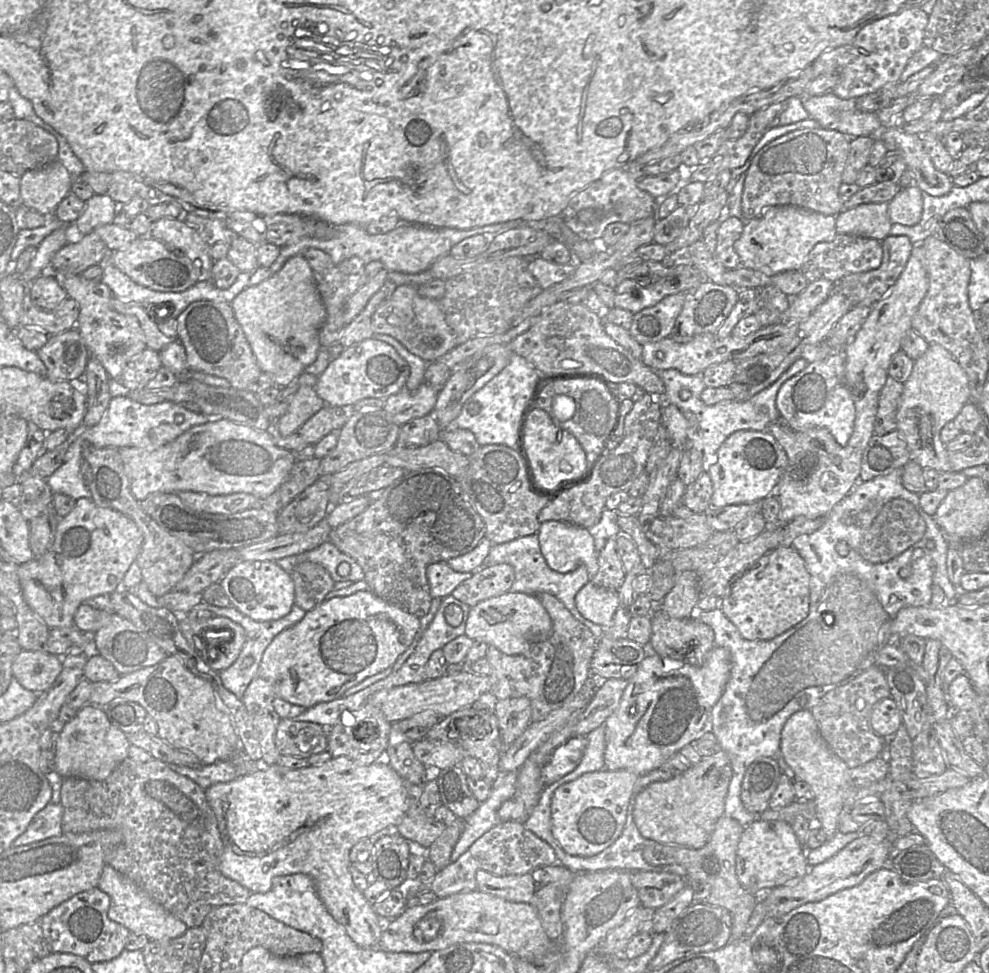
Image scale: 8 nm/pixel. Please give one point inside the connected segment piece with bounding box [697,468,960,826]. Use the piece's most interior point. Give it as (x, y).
(852, 602)

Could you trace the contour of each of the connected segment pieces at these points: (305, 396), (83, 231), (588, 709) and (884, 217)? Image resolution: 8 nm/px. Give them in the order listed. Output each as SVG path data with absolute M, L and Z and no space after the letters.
M301 386L292 397L285 414L277 419L277 429L283 436L289 436L325 405L314 387Z
M94 194L74 223L75 235L84 236L100 225L110 224L118 211L118 204L108 195Z
M608 679L599 682L593 697L583 711L573 720L573 734L586 736L603 725L617 709L628 680Z
M889 203L860 204L836 216L838 233L859 235L883 241L890 235Z

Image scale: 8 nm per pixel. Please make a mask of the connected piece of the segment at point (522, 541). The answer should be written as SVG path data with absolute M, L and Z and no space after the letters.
M538 533L529 536L517 538L504 544L493 545L486 559L477 570L481 571L487 567L498 564L509 564L515 572L515 581L510 588L510 592L524 593L528 595L538 595L540 593L550 593L557 597L573 617L585 625L596 639L600 639L604 630L601 626L585 619L577 610L575 605L575 596L579 590L591 582L587 568L580 565L574 571L568 573L559 573L552 570L546 563L540 549Z

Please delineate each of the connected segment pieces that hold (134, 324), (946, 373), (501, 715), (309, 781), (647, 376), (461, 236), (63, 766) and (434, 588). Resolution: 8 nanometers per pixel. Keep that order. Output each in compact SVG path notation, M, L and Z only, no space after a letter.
M53 272L53 275L67 292L68 298L73 298L79 305L79 316L74 328L81 334L90 356L101 362L111 379L119 380L126 365L147 348L145 335L137 317L112 308L112 292L102 281L88 280L81 274Z
M930 343L926 352L914 361L912 372L903 384L896 414L896 429L907 443L910 460L922 468L929 467L939 473L950 472L949 452L940 432L969 401L968 377L959 362L942 345Z
M524 696L498 700L493 713L497 718L501 743L505 747L531 723L530 701Z
M345 756L331 758L320 766L307 766L299 769L290 769L276 764L261 766L258 770L247 775L237 777L230 782L220 782L205 789L206 799L212 808L218 822L218 829L224 844L224 850L220 858L219 869L221 873L242 886L251 893L266 893L272 886L274 878L293 874L305 874L309 876L315 885L316 893L330 915L342 925L349 937L359 947L370 949L378 948L384 921L375 913L372 905L366 900L363 892L353 883L350 869L349 854L351 848L363 838L371 838L382 830L391 830L402 819L408 809L409 785L386 763L379 760L369 765L360 765Z
M557 301L544 309L529 330L515 337L509 348L524 357L539 375L599 374L611 385L634 383L640 391L662 395L665 386L658 373L635 358L628 350L616 343L604 329L603 314L588 309L585 305Z
M513 220L471 229L456 229L432 228L404 222L384 234L371 235L365 230L365 225L346 223L334 226L334 236L329 239L305 237L295 244L281 247L279 256L269 269L272 275L278 272L289 258L302 255L306 249L314 247L329 254L334 265L348 258L358 257L365 265L374 260L380 261L383 268L388 272L414 274L429 269L437 259L450 255L452 247L466 238L479 234L492 237L514 228L523 227L526 224L527 221L524 220Z
M85 704L75 717L66 722L54 747L55 771L62 777L101 781L128 757L131 744L127 735L110 723L102 707Z
M441 561L430 564L426 575L432 598L444 598L453 592L462 582L472 577L472 572L456 572L447 562Z

